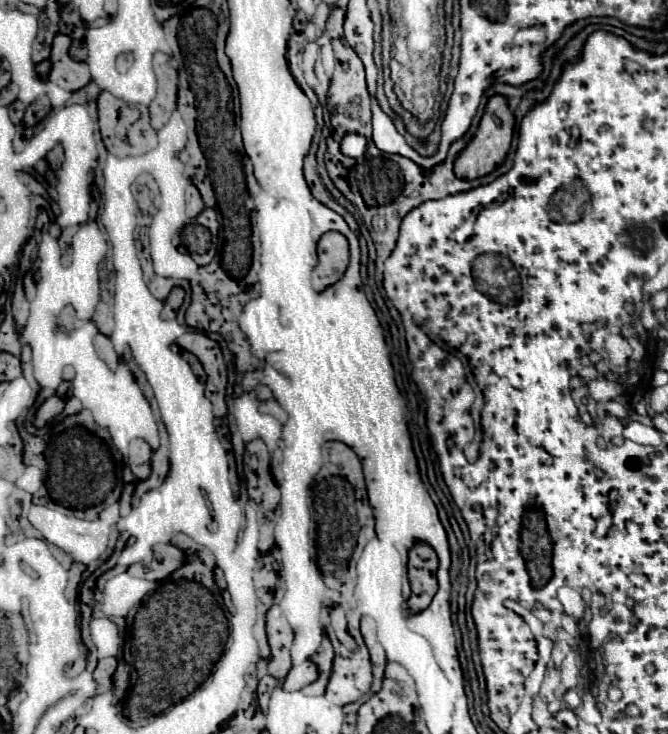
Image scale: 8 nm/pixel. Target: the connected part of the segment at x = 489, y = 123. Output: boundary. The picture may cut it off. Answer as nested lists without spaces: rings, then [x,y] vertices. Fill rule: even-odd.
[[[493,94],[485,106],[485,112],[483,112],[483,118],[479,122],[479,128],[473,136],[473,140],[461,150],[461,154],[455,158],[455,176],[459,178],[465,178],[465,180],[475,180],[475,178],[481,178],[485,174],[489,174],[495,166],[499,166],[511,146],[511,138],[513,138],[513,124],[515,124],[515,118],[513,114],[509,112],[509,106],[507,106],[507,100],[501,96],[501,94]]]

